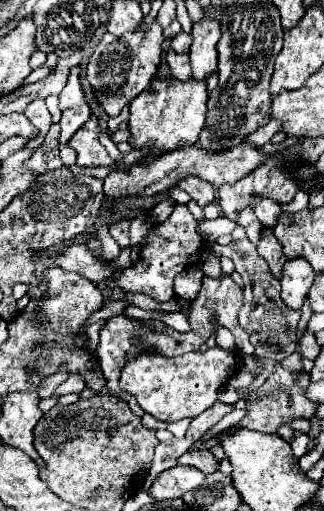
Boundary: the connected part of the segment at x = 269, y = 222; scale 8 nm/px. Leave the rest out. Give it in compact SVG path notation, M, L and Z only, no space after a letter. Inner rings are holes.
M263 199L263 203L259 203L259 207L253 207L253 211L265 227L275 227L277 219L283 215L283 209L275 207L275 203L267 203L267 199Z

